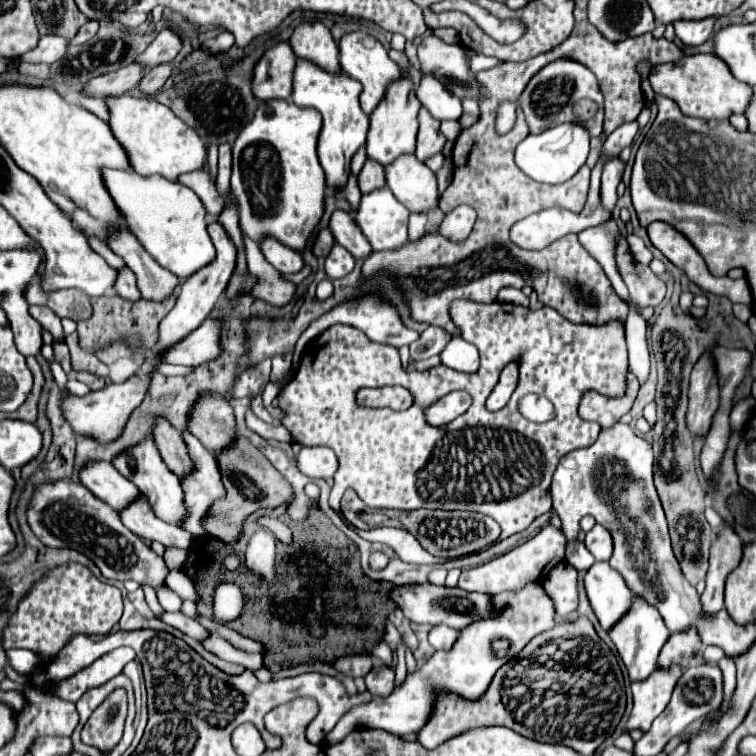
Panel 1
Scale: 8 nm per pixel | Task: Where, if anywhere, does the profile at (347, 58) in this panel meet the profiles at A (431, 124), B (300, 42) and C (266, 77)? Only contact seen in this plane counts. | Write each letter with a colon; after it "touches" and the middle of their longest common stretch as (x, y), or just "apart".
A: apart
B: touches (338, 56)
C: apart

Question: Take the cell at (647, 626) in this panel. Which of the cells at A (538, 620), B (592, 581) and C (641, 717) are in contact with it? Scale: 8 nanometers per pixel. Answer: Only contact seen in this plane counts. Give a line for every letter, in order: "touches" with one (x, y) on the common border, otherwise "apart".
A: apart
B: touches (623, 615)
C: touches (644, 678)

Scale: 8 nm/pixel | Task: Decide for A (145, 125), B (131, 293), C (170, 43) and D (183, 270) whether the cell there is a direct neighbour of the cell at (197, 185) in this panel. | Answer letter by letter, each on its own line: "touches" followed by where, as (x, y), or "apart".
A: touches (190, 172)
B: apart
C: apart
D: touches (193, 192)

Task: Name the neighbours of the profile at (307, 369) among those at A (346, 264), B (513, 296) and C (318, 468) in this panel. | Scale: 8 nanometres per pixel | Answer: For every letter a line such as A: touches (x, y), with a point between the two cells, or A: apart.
A: apart
B: touches (512, 304)
C: touches (331, 450)

